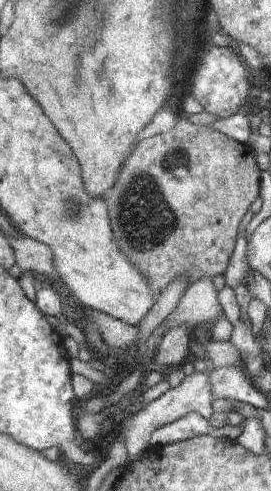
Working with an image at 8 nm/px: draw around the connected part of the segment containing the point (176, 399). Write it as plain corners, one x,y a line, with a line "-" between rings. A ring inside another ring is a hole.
210,371
205,373
192,373
185,378
175,388
167,389
159,398
145,403
141,410
136,413
123,417
121,426
118,428
118,438
122,439
126,446
129,462
135,462
147,452
150,446
150,438
154,430
175,422
177,419
183,418
191,411
198,412
205,420
209,420
212,415
211,403
213,401
211,387
209,386

